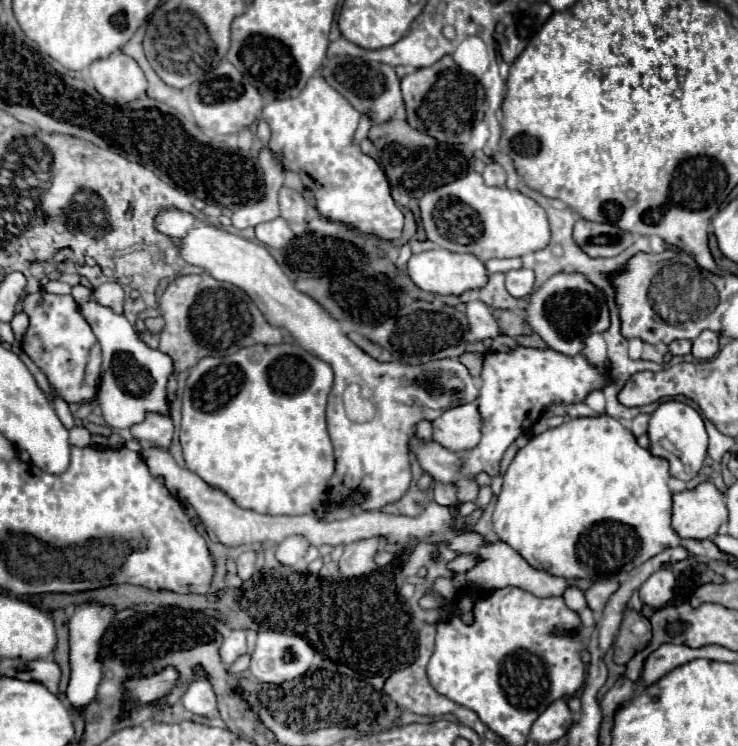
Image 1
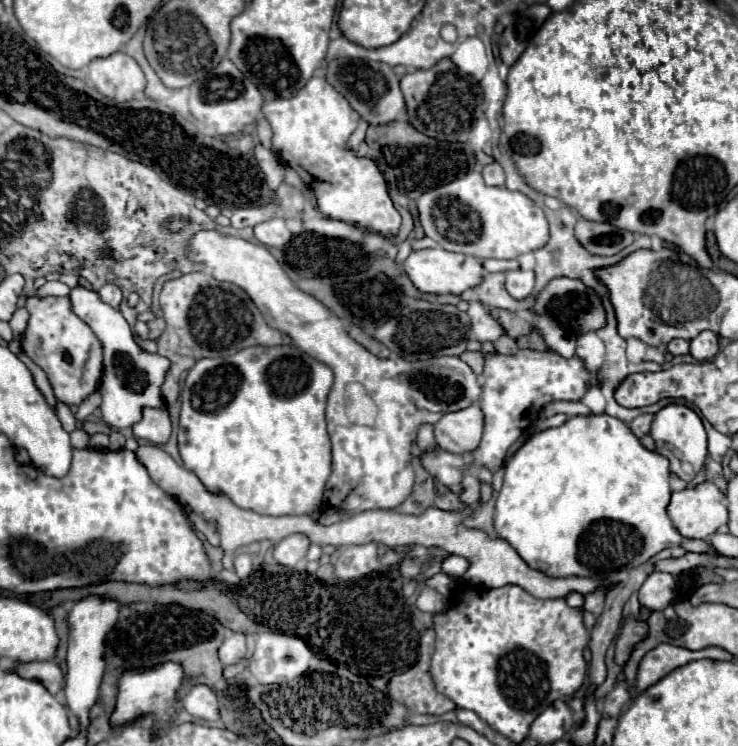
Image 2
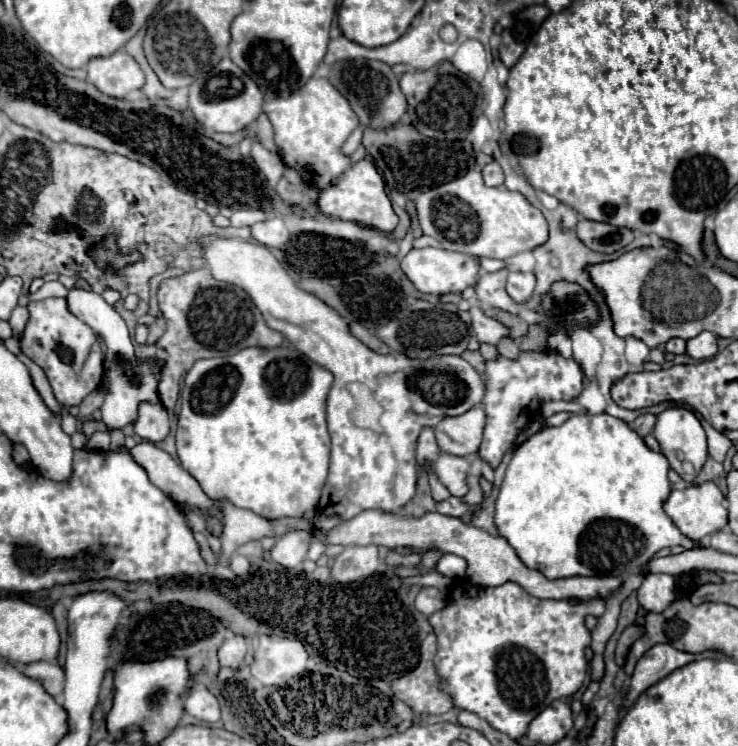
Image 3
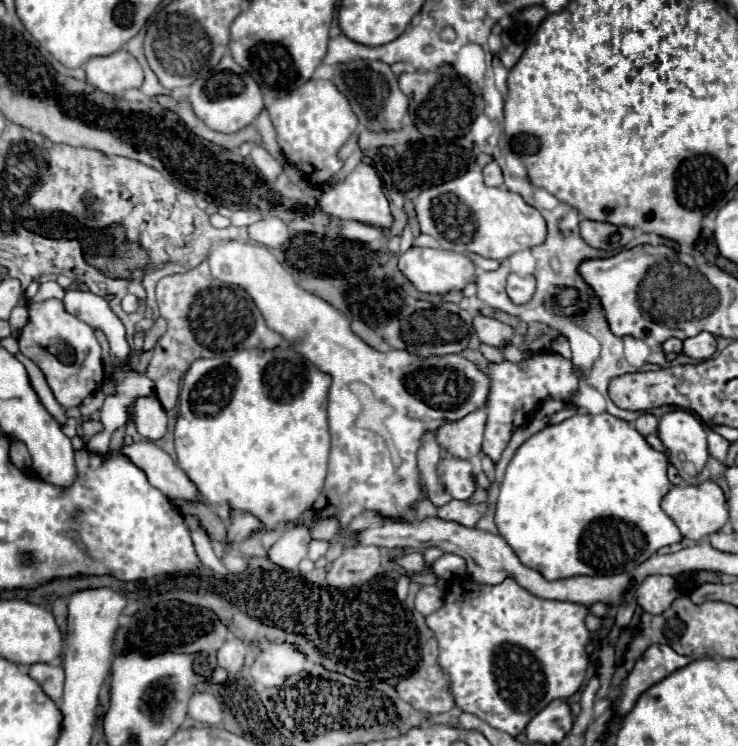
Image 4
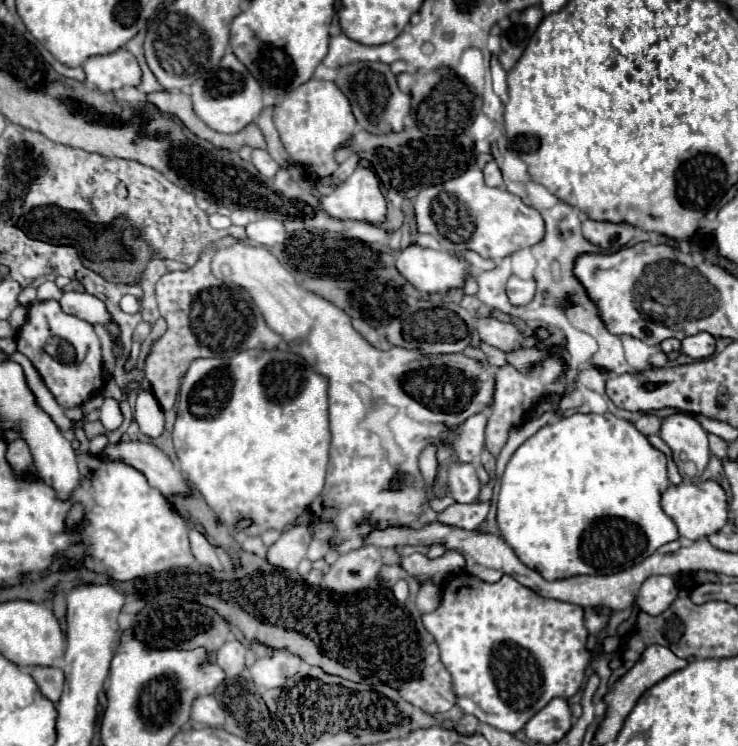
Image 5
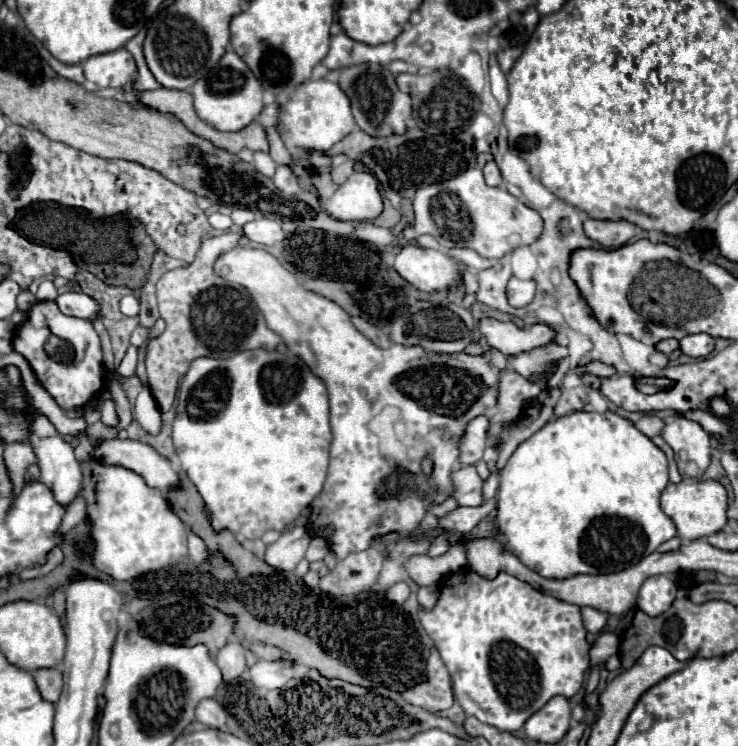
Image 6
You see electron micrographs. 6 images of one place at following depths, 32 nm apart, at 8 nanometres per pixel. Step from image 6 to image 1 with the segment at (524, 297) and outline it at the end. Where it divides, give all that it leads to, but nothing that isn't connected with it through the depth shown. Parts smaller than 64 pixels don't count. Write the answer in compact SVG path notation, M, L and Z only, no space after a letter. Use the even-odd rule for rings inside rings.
M528 268L506 272L506 290L516 298L528 296L534 290L534 272Z

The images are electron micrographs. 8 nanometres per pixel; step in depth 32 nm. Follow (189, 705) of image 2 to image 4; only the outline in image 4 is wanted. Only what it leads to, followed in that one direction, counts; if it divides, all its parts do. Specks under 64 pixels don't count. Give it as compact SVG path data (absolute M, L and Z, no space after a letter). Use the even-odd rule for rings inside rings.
M196 690L192 698L188 700L188 714L194 720L208 724L208 726L222 722L222 708L218 700L210 692L202 692L202 690Z

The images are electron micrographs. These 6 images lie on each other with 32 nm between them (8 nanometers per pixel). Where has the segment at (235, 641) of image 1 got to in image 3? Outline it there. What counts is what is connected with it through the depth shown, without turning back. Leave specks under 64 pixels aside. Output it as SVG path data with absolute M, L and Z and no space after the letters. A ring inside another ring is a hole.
M230 636L218 650L218 658L222 666L230 666L230 668L238 668L244 662L246 656L246 640L244 636Z

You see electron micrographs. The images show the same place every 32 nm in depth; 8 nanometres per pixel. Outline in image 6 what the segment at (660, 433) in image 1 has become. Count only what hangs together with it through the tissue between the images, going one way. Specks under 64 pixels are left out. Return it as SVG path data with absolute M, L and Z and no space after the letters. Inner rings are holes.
M678 414L672 422L664 424L662 438L666 444L674 450L674 459L677 454L677 467L688 468L692 471L694 462L698 466L698 476L708 468L710 464L710 434L694 420L688 420L686 416Z

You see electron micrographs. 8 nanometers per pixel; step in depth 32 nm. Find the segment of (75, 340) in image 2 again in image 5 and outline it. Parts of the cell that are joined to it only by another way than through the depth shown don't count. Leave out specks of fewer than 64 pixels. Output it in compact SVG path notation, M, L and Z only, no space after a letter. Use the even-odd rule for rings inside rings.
M46 300L46 302L30 304L28 320L16 336L18 352L28 356L32 360L32 364L36 364L36 368L40 370L46 386L50 388L50 392L54 394L56 402L62 408L82 406L82 402L86 398L90 398L94 392L100 390L102 376L98 376L98 372L90 372L90 386L86 386L82 382L80 372L78 372L78 366L86 358L88 348L96 340L98 338L94 334L94 328L80 318L72 318L70 314L64 314L58 300Z

